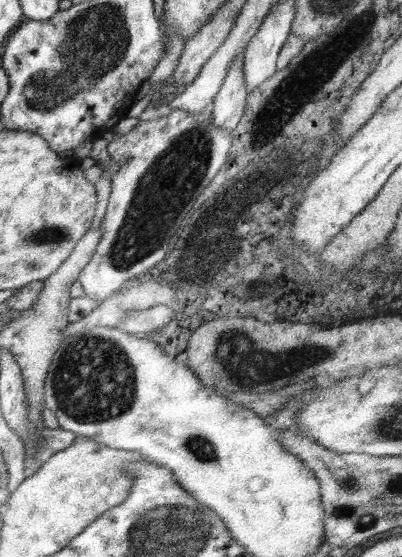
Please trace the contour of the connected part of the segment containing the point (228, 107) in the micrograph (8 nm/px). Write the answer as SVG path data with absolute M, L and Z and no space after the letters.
M241 51L230 64L224 84L213 99L212 124L222 130L235 132L240 123L240 117L244 115L248 95L246 82L244 82L243 51Z

